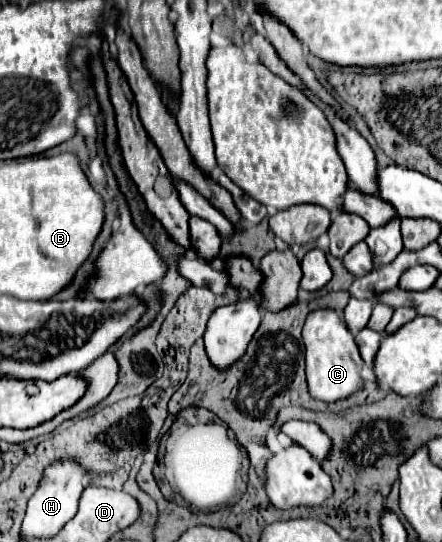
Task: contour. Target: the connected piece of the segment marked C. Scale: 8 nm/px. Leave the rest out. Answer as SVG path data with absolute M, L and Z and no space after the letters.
M317 309L307 315L303 325L303 345L307 361L307 383L309 393L325 403L345 399L361 389L361 355L353 341L353 333L347 329L341 311L335 309Z

